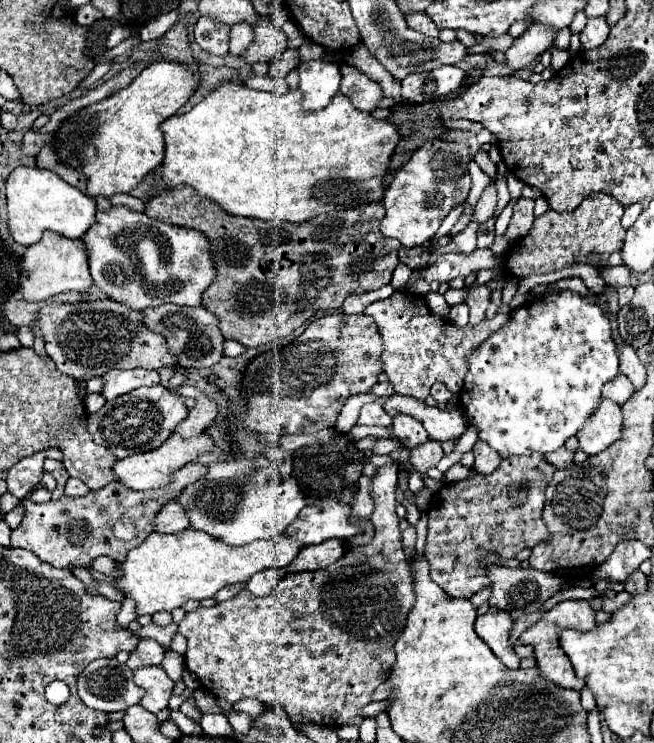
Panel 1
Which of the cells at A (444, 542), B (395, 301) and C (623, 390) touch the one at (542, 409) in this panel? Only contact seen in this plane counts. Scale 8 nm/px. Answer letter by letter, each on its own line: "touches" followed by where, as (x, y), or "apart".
A: touches (524, 454)
B: touches (479, 347)
C: touches (606, 383)

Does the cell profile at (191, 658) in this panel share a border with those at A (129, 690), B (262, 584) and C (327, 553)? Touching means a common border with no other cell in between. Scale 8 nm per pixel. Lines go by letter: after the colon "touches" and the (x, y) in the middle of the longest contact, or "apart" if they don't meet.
A: apart
B: touches (270, 590)
C: touches (319, 569)

